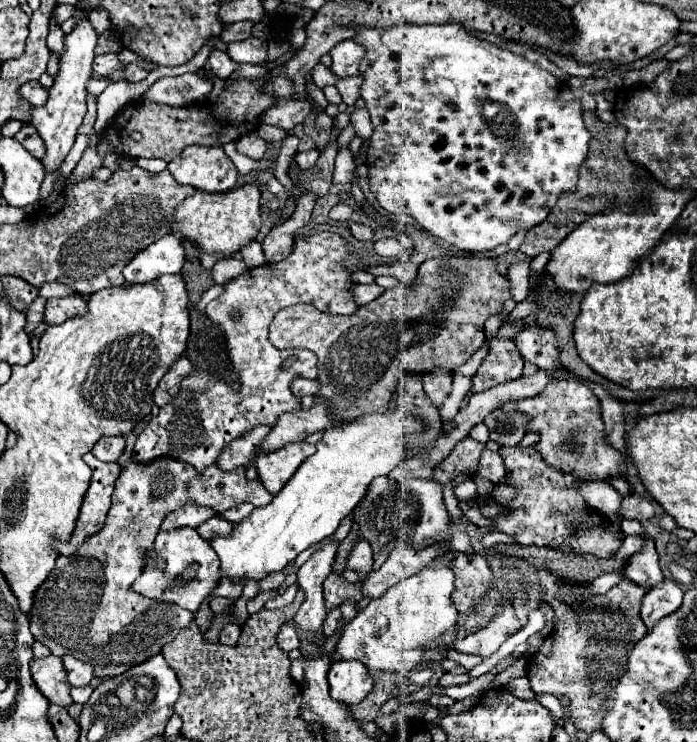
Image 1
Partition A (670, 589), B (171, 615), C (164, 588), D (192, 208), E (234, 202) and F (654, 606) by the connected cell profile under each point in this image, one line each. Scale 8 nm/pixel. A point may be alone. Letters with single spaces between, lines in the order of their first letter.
A F
B
C
D E

